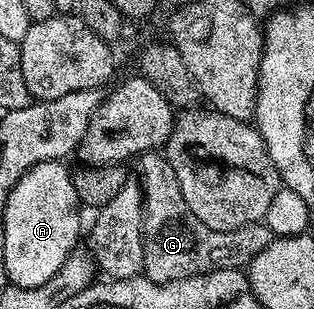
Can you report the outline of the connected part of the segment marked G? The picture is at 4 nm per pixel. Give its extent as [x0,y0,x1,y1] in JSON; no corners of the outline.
[141,153,271,283]

